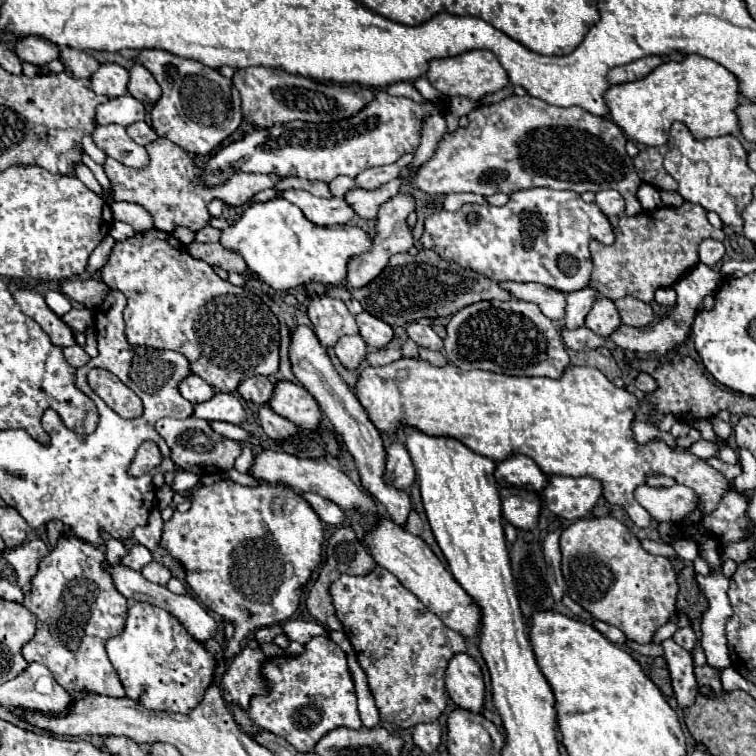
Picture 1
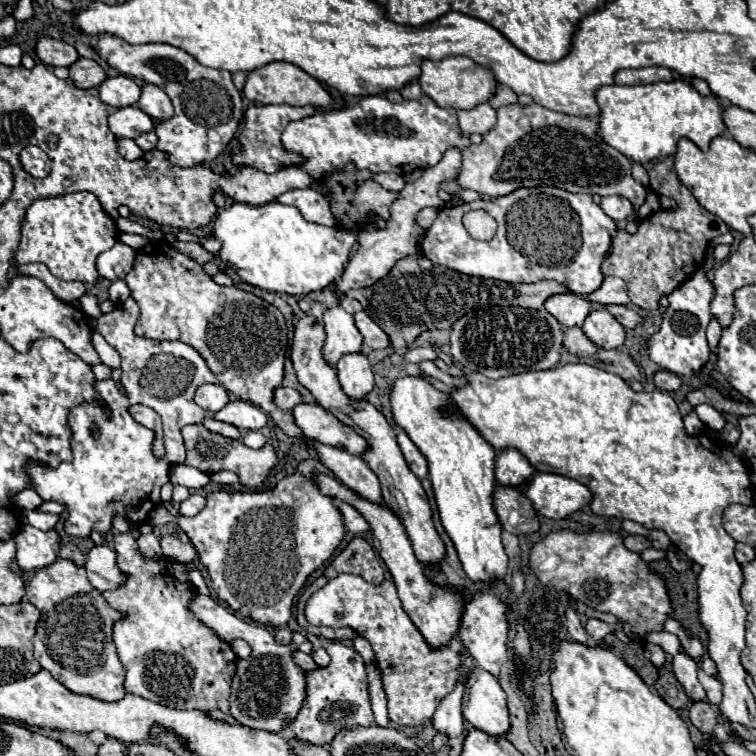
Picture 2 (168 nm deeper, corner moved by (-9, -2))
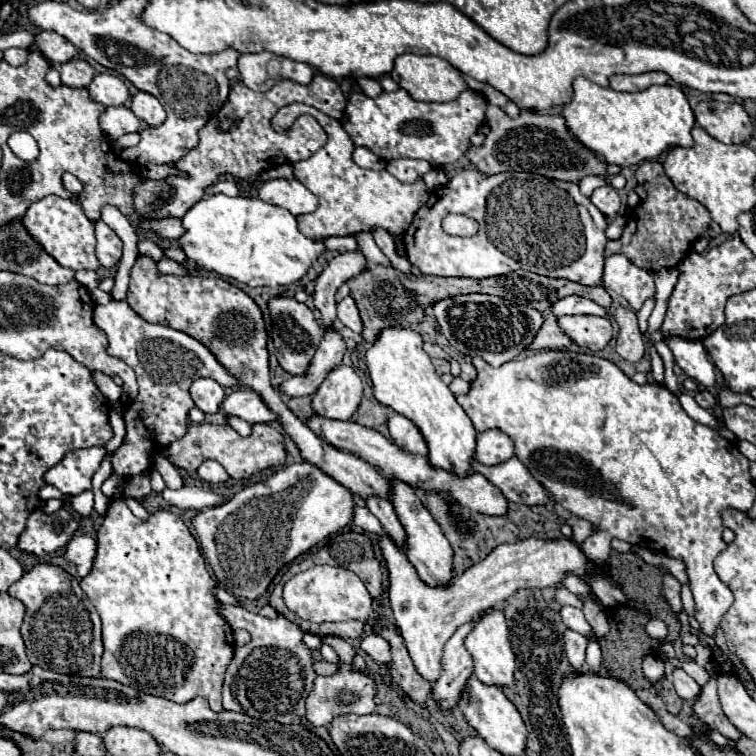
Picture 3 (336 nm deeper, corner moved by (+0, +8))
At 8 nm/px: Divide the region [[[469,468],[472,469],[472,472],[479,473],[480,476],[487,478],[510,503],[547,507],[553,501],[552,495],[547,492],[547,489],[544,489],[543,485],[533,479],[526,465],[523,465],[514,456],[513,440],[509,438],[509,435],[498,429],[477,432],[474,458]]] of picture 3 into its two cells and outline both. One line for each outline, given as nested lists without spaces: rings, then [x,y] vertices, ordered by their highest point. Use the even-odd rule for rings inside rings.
[[[498,429],[477,432],[474,459],[487,466],[499,465],[514,457],[514,443]]]
[[[515,456],[492,466],[483,465],[473,458],[469,468],[487,478],[510,503],[547,507],[553,501],[547,489],[533,479],[526,465]]]

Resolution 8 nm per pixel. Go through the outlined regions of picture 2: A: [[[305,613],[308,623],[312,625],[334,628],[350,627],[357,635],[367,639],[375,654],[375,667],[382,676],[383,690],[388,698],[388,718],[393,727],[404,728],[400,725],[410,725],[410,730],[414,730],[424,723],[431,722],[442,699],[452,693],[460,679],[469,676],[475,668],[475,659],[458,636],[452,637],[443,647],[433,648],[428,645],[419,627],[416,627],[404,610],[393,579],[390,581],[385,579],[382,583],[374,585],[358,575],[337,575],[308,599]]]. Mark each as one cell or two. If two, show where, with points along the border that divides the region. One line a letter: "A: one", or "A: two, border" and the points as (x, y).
A: one

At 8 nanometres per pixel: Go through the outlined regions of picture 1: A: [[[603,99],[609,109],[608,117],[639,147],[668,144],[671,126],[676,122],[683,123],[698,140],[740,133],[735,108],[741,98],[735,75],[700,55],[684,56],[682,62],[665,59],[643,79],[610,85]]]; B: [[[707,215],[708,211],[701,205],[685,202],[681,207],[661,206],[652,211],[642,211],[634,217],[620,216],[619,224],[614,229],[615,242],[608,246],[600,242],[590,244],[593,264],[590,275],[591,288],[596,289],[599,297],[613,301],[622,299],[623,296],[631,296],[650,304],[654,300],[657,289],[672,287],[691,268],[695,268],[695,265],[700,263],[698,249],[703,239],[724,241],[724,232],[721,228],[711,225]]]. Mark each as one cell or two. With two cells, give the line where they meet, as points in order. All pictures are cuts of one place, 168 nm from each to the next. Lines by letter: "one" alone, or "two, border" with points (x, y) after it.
A: one
B: one

